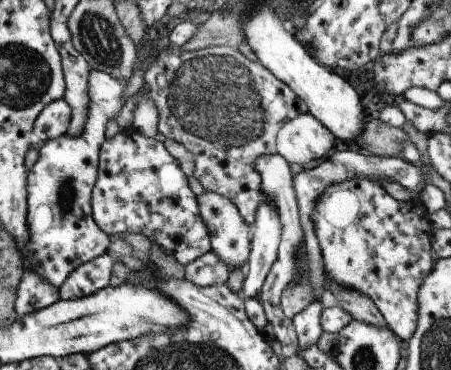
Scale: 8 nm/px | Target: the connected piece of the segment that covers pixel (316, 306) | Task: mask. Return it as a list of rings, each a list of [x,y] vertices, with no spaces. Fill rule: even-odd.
[[[312,301],[312,305],[299,312],[291,320],[298,339],[297,354],[300,353],[300,349],[308,349],[308,347],[317,345],[323,333],[321,327],[322,309],[323,307],[318,301]]]

